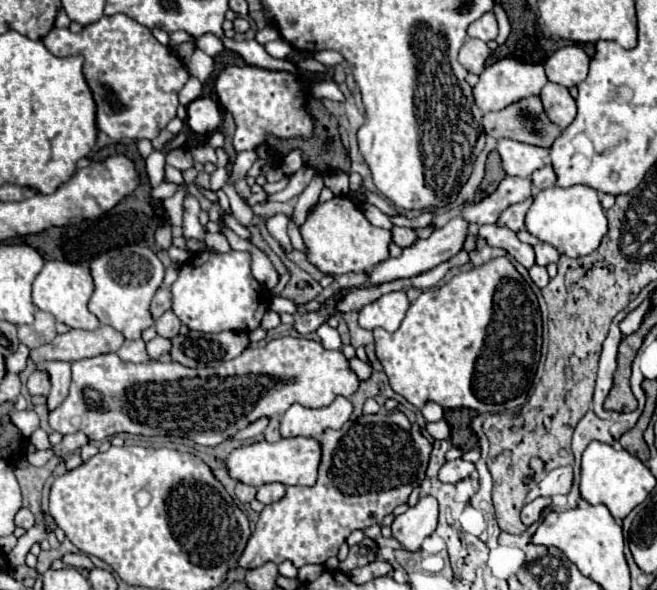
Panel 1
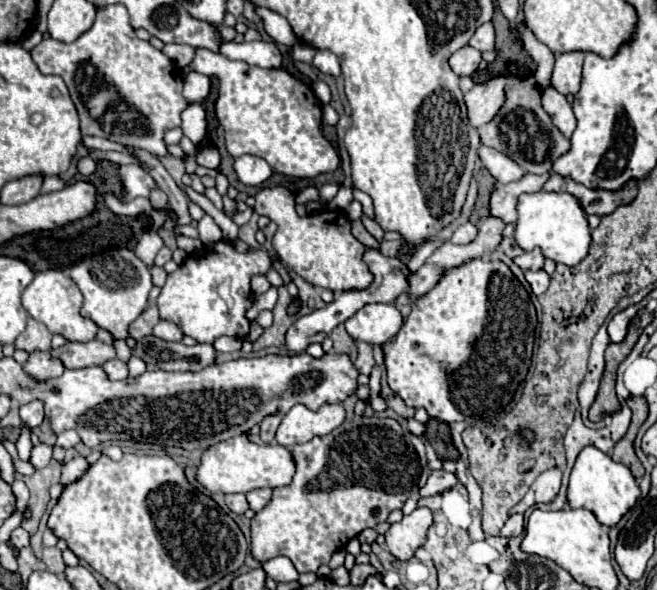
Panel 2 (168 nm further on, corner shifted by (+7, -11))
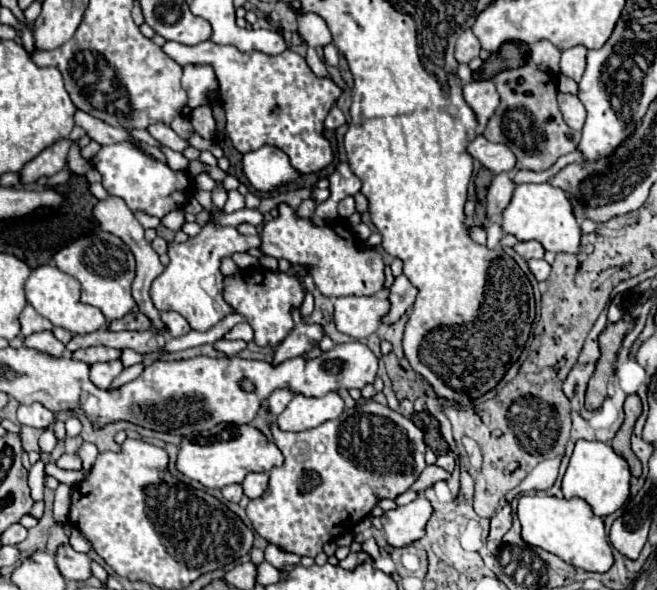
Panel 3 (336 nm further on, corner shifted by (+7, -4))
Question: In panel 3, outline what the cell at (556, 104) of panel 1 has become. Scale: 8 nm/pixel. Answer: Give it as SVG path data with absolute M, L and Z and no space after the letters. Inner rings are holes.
M558 93L558 105L560 105L560 111L562 111L566 125L580 131L584 125L584 119L586 119L586 109L580 103L580 99L576 95Z

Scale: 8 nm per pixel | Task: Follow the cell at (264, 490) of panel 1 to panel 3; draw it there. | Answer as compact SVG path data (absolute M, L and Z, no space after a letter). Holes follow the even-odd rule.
M248 473L246 479L242 481L242 487L244 487L244 495L246 497L256 499L256 497L260 497L266 491L268 475L266 473Z

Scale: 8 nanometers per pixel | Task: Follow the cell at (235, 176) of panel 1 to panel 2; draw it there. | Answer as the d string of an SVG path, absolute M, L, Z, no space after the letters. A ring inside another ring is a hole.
M248 154L236 158L234 170L236 170L240 182L252 182L252 186L264 184L274 172L266 160L258 158L258 156L248 156Z

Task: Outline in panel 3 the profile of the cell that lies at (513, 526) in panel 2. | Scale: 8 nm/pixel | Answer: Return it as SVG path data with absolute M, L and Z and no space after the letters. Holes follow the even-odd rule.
M506 505L490 519L490 535L488 539L502 539L502 535L512 527L512 507Z

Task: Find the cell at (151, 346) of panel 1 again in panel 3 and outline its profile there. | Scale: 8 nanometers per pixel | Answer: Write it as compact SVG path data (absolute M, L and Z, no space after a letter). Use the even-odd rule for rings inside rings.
M136 363L136 365L132 365L132 367L126 367L114 381L112 381L112 387L118 387L118 385L124 385L124 383L128 383L128 381L132 381L132 379L136 379L140 373L142 373L142 369L144 369L144 365L142 363Z

